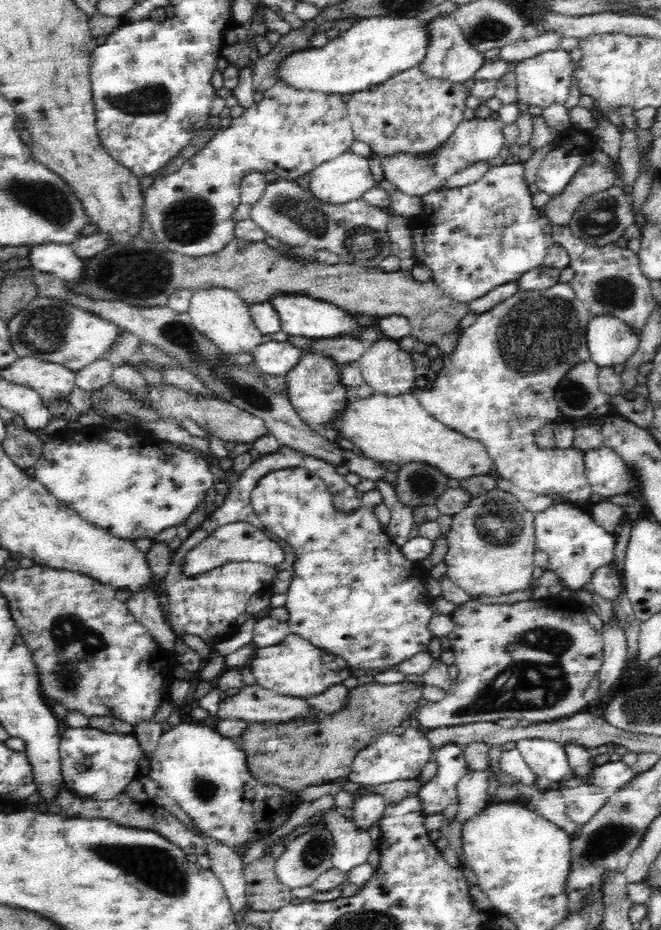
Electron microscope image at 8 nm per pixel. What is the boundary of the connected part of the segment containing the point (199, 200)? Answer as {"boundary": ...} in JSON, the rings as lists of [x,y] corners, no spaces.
{"boundary":[[[279,80],[276,81],[274,86],[269,87],[266,92],[263,92],[263,94],[264,98],[261,102],[258,102],[258,104],[254,103],[252,107],[245,110],[244,114],[234,119],[226,130],[220,130],[197,154],[186,160],[185,164],[178,171],[174,171],[173,174],[168,174],[164,177],[156,177],[154,183],[145,191],[142,208],[144,216],[154,231],[154,240],[160,242],[164,246],[164,250],[170,250],[185,257],[204,257],[221,252],[232,240],[235,240],[236,221],[232,218],[232,214],[234,214],[234,211],[241,203],[240,184],[242,178],[247,177],[248,174],[252,174],[252,170],[254,170],[260,174],[274,172],[278,177],[294,182],[298,177],[311,173],[320,164],[324,164],[324,162],[345,154],[355,141],[353,126],[347,116],[347,103],[342,100],[341,94],[324,94],[320,91],[296,90],[294,86],[288,86],[286,82],[280,82]]]}

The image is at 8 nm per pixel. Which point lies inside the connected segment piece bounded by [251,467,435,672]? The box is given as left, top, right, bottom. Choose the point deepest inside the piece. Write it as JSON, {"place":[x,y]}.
{"place":[354,594]}

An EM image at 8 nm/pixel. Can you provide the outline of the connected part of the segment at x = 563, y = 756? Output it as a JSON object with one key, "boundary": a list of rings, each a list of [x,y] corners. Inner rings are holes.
{"boundary":[[[522,739],[516,748],[536,776],[558,783],[570,777],[567,751],[560,743],[547,739]]]}

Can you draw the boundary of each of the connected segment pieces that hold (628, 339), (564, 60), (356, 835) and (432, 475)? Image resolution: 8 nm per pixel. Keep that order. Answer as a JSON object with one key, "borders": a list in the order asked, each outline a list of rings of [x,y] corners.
{"borders":[[[[610,315],[591,317],[586,326],[588,352],[600,368],[624,364],[638,348],[639,333]]],[[[553,50],[521,60],[515,68],[517,82],[517,98],[528,107],[536,106],[542,109],[552,104],[565,104],[570,96],[572,74],[575,74],[576,63],[572,61],[570,51]]],[[[335,807],[318,813],[318,821],[328,826],[334,837],[333,868],[346,874],[364,864],[376,843],[368,831],[358,827],[348,816],[338,813]]],[[[412,461],[406,465],[400,465],[398,471],[395,472],[396,480],[395,485],[393,486],[394,492],[400,501],[402,506],[407,506],[408,508],[416,508],[416,506],[432,506],[434,502],[442,496],[442,492],[448,489],[448,484],[446,480],[448,480],[449,476],[446,473],[440,472],[440,469],[436,469],[436,467],[428,464],[424,464],[420,461]]]]}

